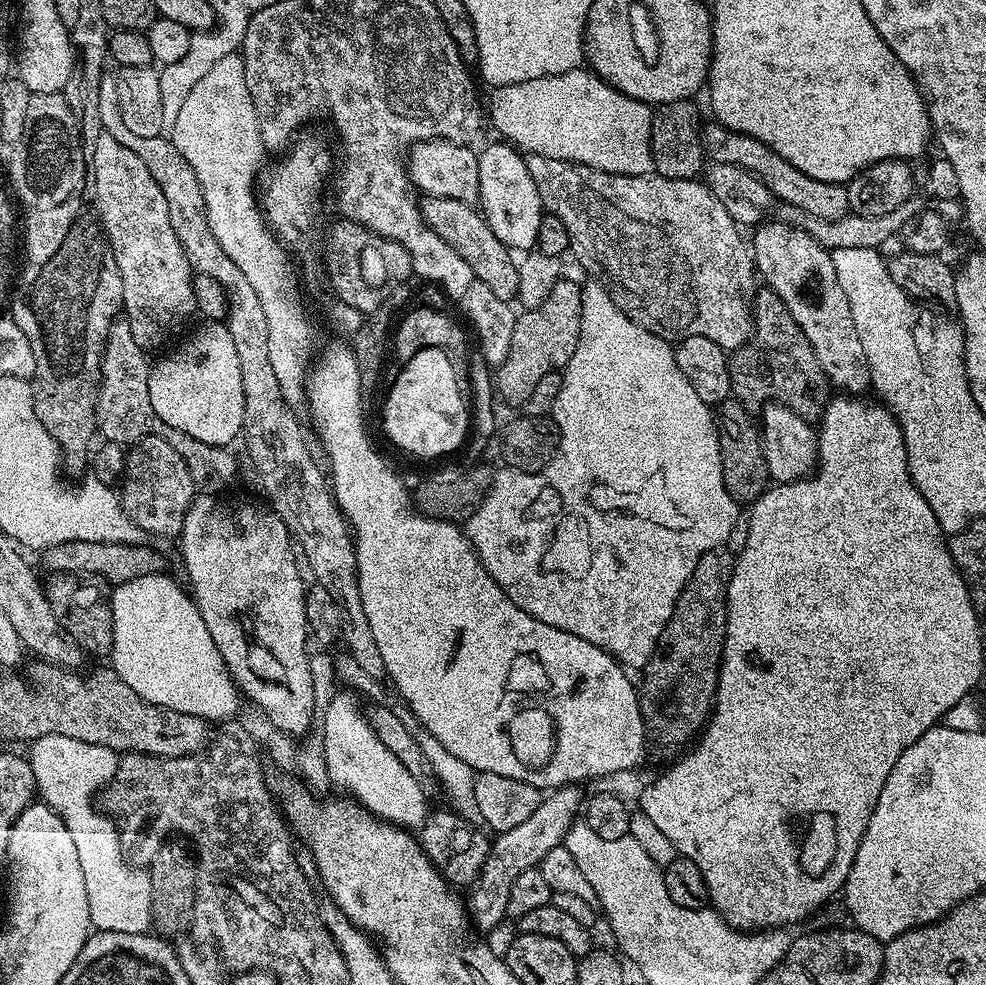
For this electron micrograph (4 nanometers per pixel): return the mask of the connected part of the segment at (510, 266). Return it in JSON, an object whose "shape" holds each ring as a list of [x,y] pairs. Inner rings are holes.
{"shape":[[[424,196],[420,205],[420,213],[424,215],[425,224],[429,224],[453,250],[462,257],[466,266],[470,266],[473,277],[480,280],[498,298],[512,302],[516,300],[518,290],[518,274],[520,269],[517,261],[512,261],[513,253],[494,235],[494,230],[484,221],[483,215],[473,205],[458,202],[452,198],[438,198],[437,196]]]}

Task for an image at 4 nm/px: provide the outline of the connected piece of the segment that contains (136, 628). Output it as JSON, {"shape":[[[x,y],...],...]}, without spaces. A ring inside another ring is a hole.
{"shape":[[[168,574],[134,578],[134,582],[115,585],[110,595],[114,626],[110,664],[122,682],[151,704],[182,710],[182,714],[194,714],[209,722],[231,721],[235,717],[232,715],[240,708],[242,696],[228,673],[222,654],[218,654],[218,646],[214,646],[214,638],[210,638],[210,630],[206,630],[206,622],[202,622],[202,614],[191,595],[185,589],[183,592]]]}

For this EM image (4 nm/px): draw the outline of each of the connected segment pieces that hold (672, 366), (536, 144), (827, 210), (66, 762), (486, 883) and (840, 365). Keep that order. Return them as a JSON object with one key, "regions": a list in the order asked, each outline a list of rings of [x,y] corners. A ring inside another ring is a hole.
{"regions":[[[[599,282],[592,283],[588,285],[585,283],[580,289],[582,294],[582,326],[580,327],[578,346],[574,350],[568,366],[562,370],[562,390],[558,392],[558,398],[552,407],[551,419],[555,420],[556,428],[560,432],[560,445],[557,446],[556,455],[552,458],[552,461],[556,464],[556,520],[548,520],[548,496],[542,496],[542,520],[540,520],[540,480],[516,480],[516,469],[504,466],[501,467],[500,473],[497,471],[493,475],[492,487],[488,489],[488,499],[484,500],[482,506],[478,506],[478,510],[474,510],[474,514],[466,521],[467,525],[472,527],[472,532],[470,528],[470,533],[467,537],[468,541],[472,543],[472,548],[478,554],[478,558],[486,566],[486,570],[494,578],[494,582],[498,582],[498,586],[502,586],[502,590],[510,598],[510,602],[514,602],[522,610],[526,610],[526,614],[546,622],[546,626],[554,626],[558,630],[566,630],[570,634],[578,634],[578,638],[586,638],[586,642],[594,642],[594,646],[611,652],[624,665],[625,669],[633,670],[632,668],[636,668],[636,670],[643,670],[648,665],[650,657],[660,647],[660,635],[664,633],[664,628],[674,614],[678,598],[684,593],[684,587],[686,587],[688,580],[694,574],[694,566],[698,566],[698,558],[702,558],[702,554],[706,554],[711,548],[718,548],[729,543],[727,540],[731,538],[732,531],[736,528],[736,519],[739,518],[742,508],[734,498],[730,498],[730,494],[724,485],[724,471],[722,470],[722,457],[720,457],[720,432],[716,429],[717,417],[714,415],[710,405],[702,402],[702,398],[698,398],[698,390],[686,378],[686,374],[682,374],[682,370],[678,370],[678,362],[676,361],[673,345],[667,340],[661,339],[660,336],[655,336],[654,333],[642,326],[632,323],[632,319],[612,300],[607,288]]],[[[583,67],[570,70],[566,74],[554,74],[553,76],[543,76],[542,78],[530,78],[530,82],[514,82],[514,86],[502,86],[491,93],[492,101],[487,101],[486,112],[492,115],[492,124],[501,132],[503,139],[507,143],[523,150],[525,153],[534,156],[545,156],[546,158],[558,158],[566,162],[574,162],[582,166],[590,166],[594,170],[602,170],[610,174],[622,174],[623,176],[643,176],[653,171],[652,166],[652,118],[653,109],[640,100],[630,98],[622,94],[616,88],[611,88],[606,81],[597,76],[591,70],[585,70]]],[[[712,122],[702,132],[704,150],[709,161],[718,164],[729,164],[746,169],[754,174],[771,190],[773,197],[784,204],[789,204],[797,213],[813,215],[814,218],[825,219],[826,222],[834,222],[849,215],[848,189],[842,184],[822,182],[818,178],[810,178],[798,170],[782,154],[778,154],[770,146],[758,142],[756,138],[750,138],[741,132],[729,132],[723,124]]],[[[46,734],[42,738],[31,741],[29,748],[32,749],[26,752],[26,759],[28,765],[34,770],[39,799],[48,807],[53,808],[58,814],[58,818],[62,818],[62,822],[66,822],[66,830],[70,830],[74,846],[78,846],[78,862],[82,862],[82,878],[86,878],[86,898],[90,902],[92,927],[101,932],[114,932],[114,920],[118,920],[118,916],[102,916],[102,914],[112,914],[110,906],[114,906],[114,870],[120,866],[122,858],[118,858],[118,856],[126,854],[118,854],[120,846],[114,846],[114,844],[120,844],[120,835],[116,832],[116,824],[97,805],[97,809],[92,805],[92,795],[95,792],[97,795],[104,785],[114,778],[120,765],[120,756],[106,746],[78,742],[78,738],[66,738],[66,734]],[[100,868],[106,868],[104,880],[108,886],[106,890],[110,890],[110,892],[100,892]]],[[[576,784],[551,789],[536,805],[534,814],[526,818],[526,822],[514,826],[514,830],[499,833],[496,840],[489,843],[488,857],[471,889],[472,897],[467,897],[466,900],[475,927],[476,924],[480,928],[498,927],[500,919],[505,919],[510,902],[510,889],[518,879],[518,874],[539,866],[546,854],[550,854],[550,850],[563,845],[566,834],[572,829],[572,825],[577,823],[578,813],[582,808],[582,796],[580,800],[578,789]]],[[[764,222],[750,236],[750,251],[754,267],[763,283],[785,304],[788,313],[800,327],[818,358],[818,366],[825,372],[833,389],[859,397],[874,384],[872,372],[862,351],[854,314],[850,314],[848,292],[842,290],[834,270],[832,252],[818,243],[795,223],[768,224]]]]}

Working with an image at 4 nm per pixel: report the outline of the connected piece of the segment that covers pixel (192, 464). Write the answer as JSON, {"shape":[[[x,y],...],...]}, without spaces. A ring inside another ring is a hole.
{"shape":[[[117,318],[112,321],[108,338],[104,342],[104,355],[100,357],[100,386],[96,394],[96,427],[105,441],[121,446],[131,446],[146,436],[161,436],[174,450],[178,450],[182,462],[190,470],[193,485],[204,490],[220,490],[236,476],[236,456],[231,447],[210,442],[198,442],[198,438],[190,438],[182,430],[174,426],[166,426],[158,414],[154,414],[154,406],[150,406],[150,371],[149,353],[138,342],[134,342],[134,334],[130,334],[127,319]]]}

